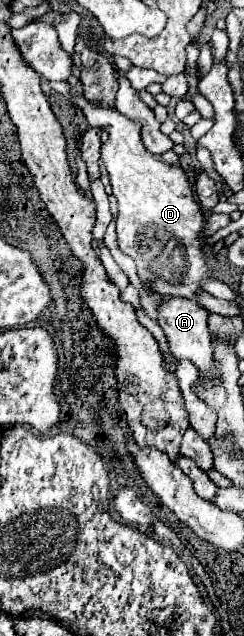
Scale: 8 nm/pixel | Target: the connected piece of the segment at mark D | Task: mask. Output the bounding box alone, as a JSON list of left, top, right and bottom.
[68,78,212,300]

